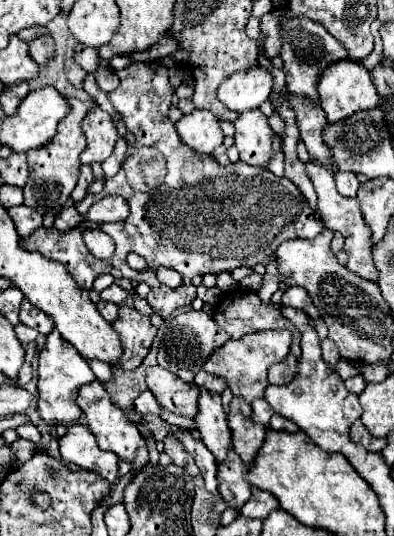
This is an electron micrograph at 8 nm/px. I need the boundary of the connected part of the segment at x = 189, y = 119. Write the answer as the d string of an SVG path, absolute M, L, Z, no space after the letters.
M194 110L184 114L176 122L176 130L180 140L200 154L212 154L212 150L224 140L218 118L208 110Z

